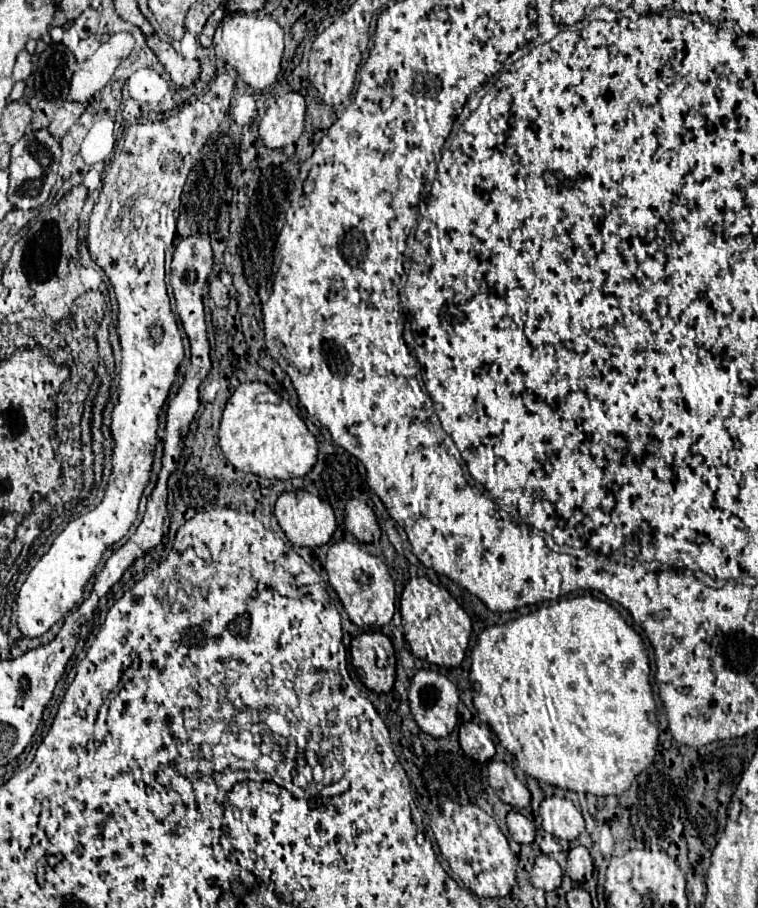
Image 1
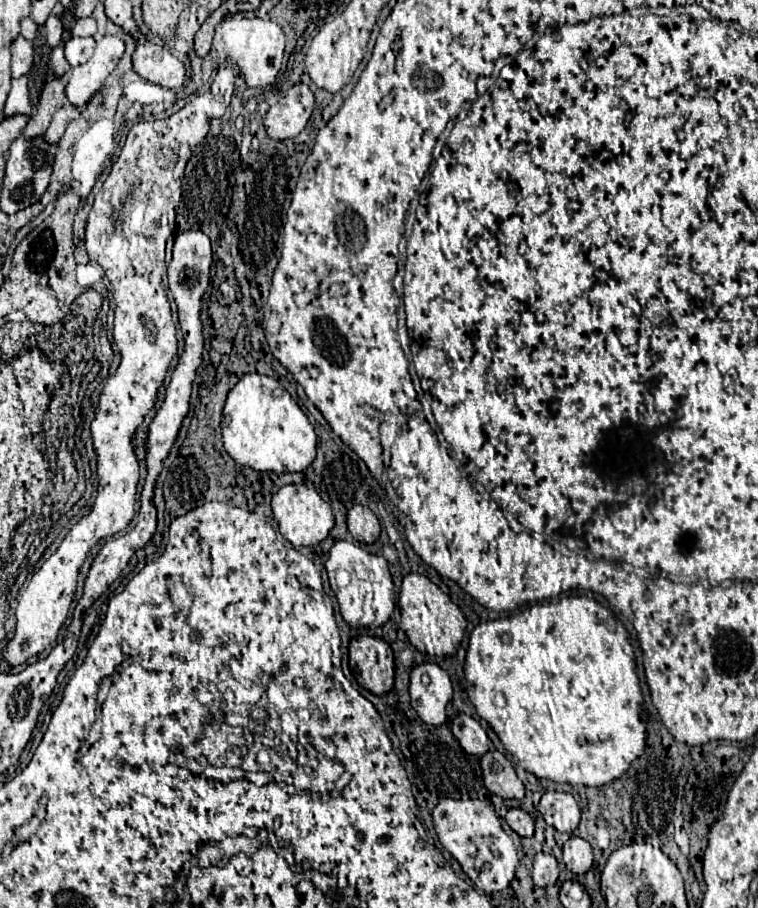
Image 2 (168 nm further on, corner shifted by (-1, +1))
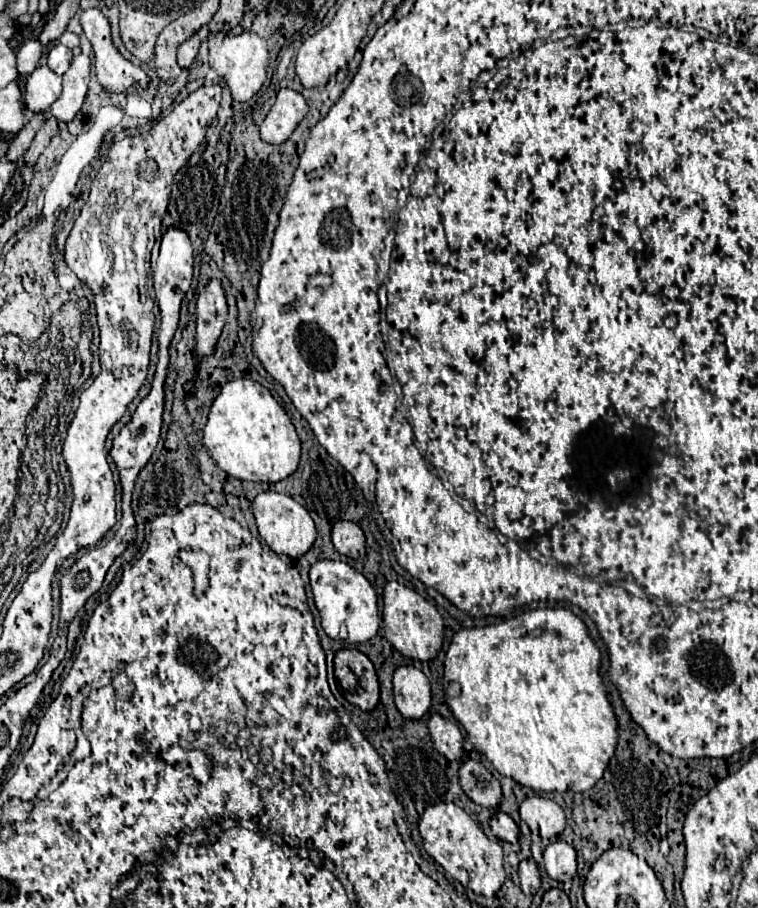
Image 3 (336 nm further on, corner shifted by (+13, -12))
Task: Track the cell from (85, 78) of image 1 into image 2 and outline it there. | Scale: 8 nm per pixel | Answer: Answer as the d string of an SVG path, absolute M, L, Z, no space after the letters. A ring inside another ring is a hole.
M107 35L99 39L93 57L87 63L77 65L67 81L65 95L69 103L75 105L77 109L83 109L83 105L87 105L91 95L101 89L107 75L115 69L123 51L125 51L125 43L119 37Z

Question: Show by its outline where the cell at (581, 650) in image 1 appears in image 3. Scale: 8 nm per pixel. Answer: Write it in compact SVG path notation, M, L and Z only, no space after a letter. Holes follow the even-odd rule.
M567 608L527 609L519 616L503 618L502 621L498 620L494 624L483 626L483 628L463 628L453 636L451 646L447 650L447 658L445 658L445 682L447 682L445 698L447 698L447 704L453 712L453 716L457 718L457 722L465 728L475 750L485 754L487 760L493 764L493 768L499 770L501 776L513 778L521 786L533 788L537 792L559 792L559 794L563 794L567 790L585 792L585 790L591 790L603 778L603 772L605 772L609 760L615 756L615 748L617 748L617 740L619 740L617 718L615 718L611 702L607 700L607 690L601 680L599 668L601 668L601 650L589 636L589 630L579 616L575 616Z

